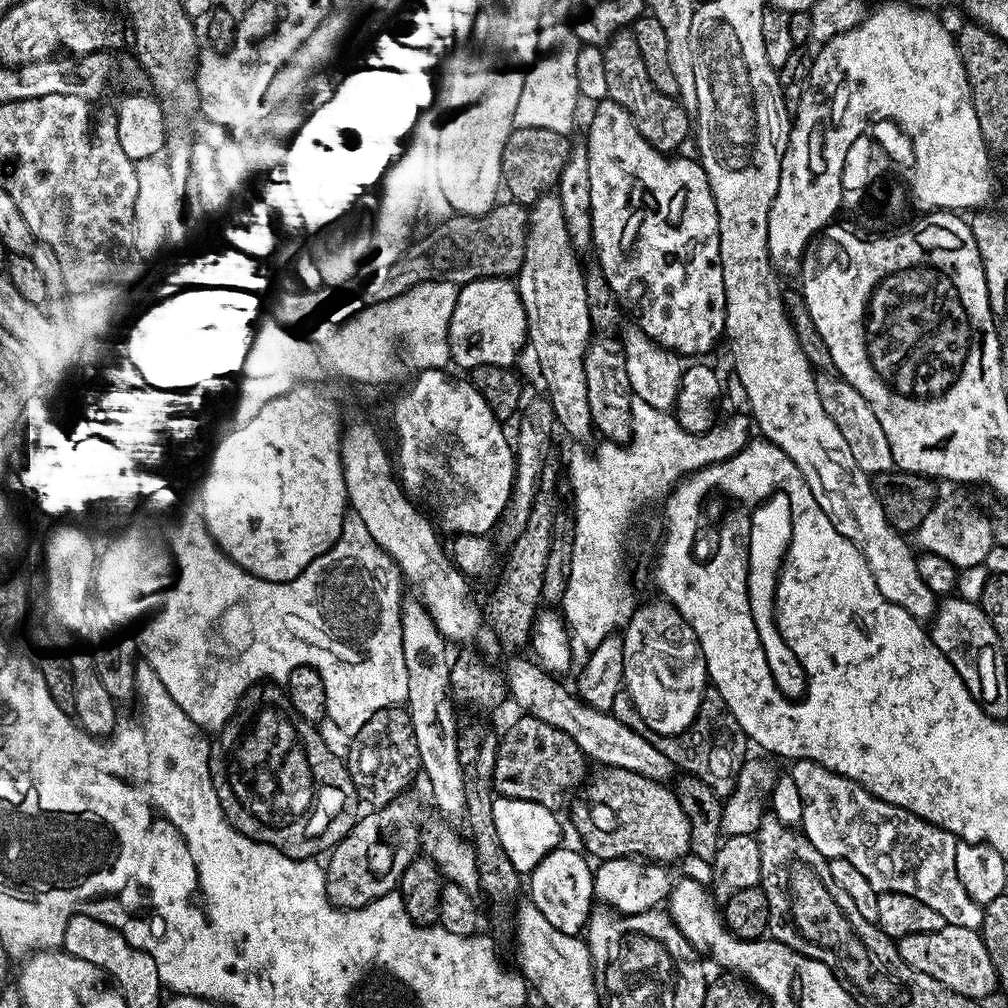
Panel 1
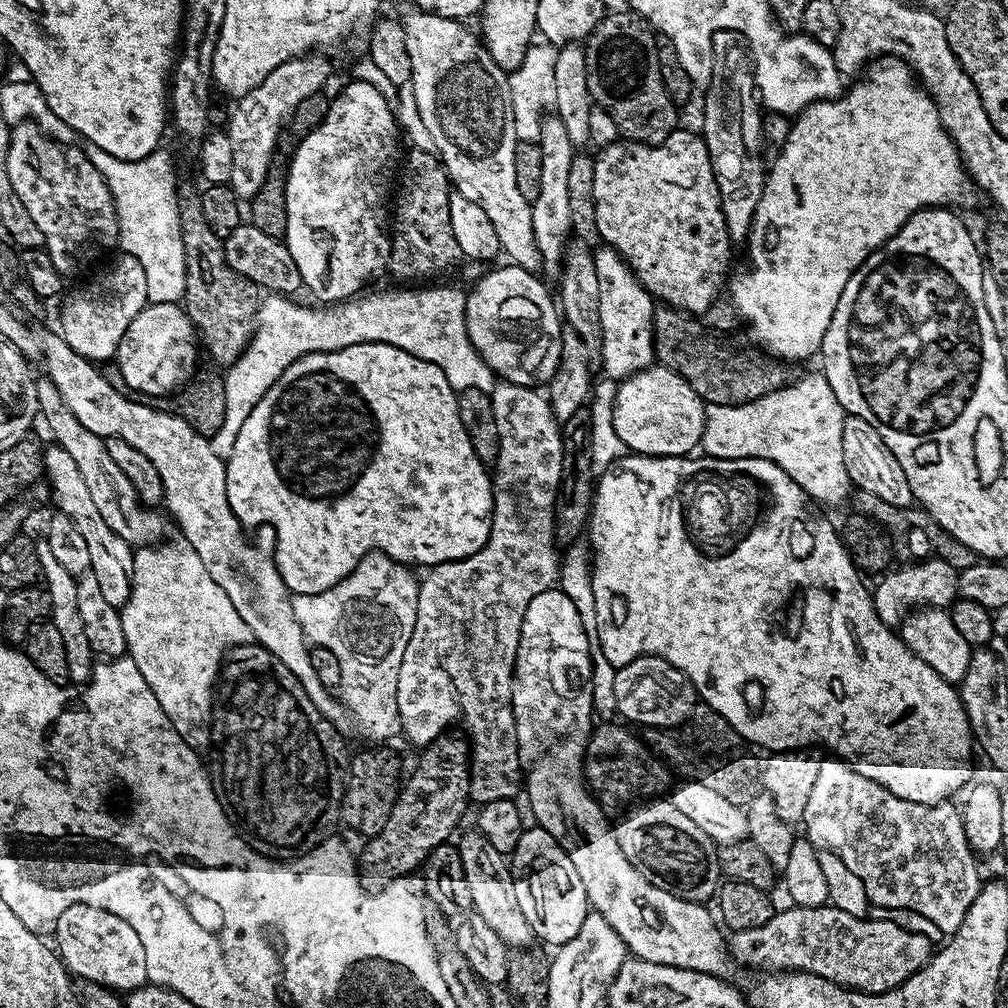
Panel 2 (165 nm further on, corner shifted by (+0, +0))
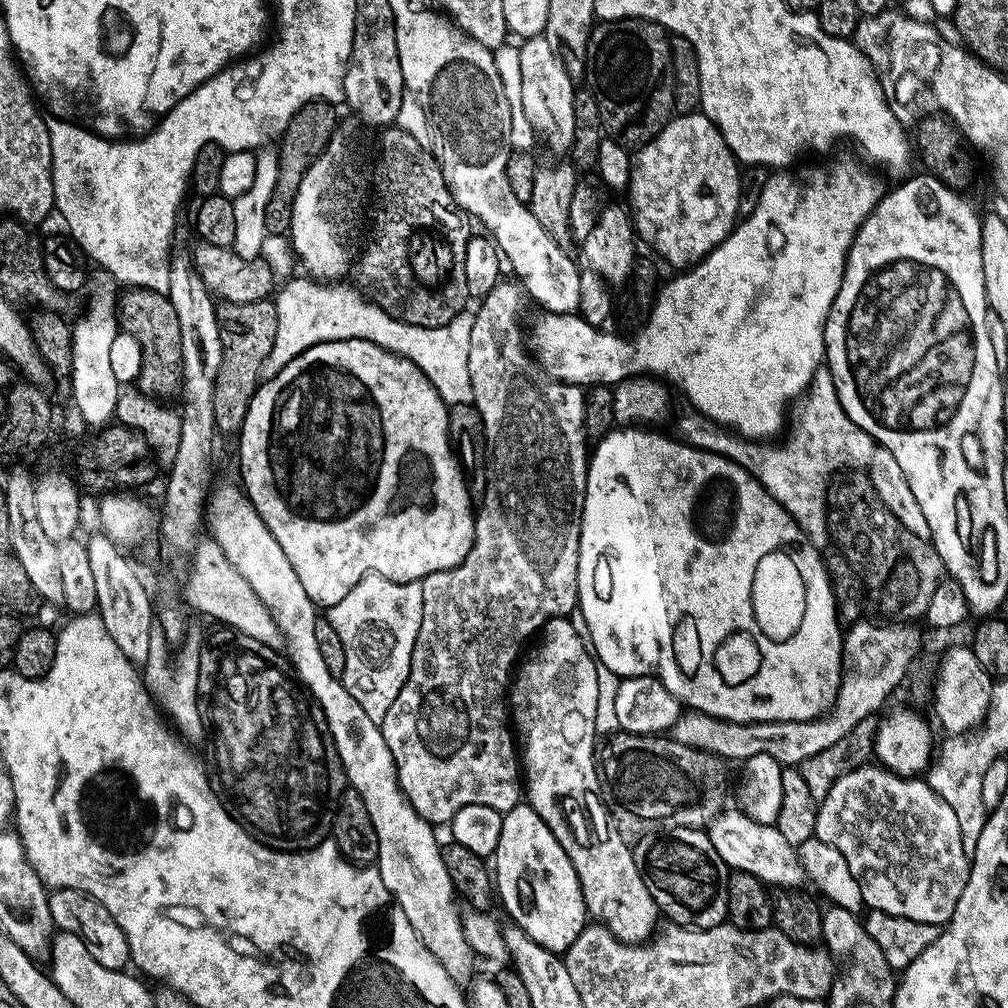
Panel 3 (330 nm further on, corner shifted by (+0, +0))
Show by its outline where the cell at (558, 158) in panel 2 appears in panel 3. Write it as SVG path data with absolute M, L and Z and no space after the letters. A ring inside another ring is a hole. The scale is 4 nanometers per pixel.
M543 35L525 39L516 55L521 65L521 87L518 106L522 108L527 127L533 133L540 132L552 152L567 153L574 138L574 94L573 77L554 54Z

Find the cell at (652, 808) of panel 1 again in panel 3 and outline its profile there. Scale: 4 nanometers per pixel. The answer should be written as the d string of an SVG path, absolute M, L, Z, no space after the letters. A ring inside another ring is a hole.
M668 826L655 834L641 835L632 848L632 861L646 882L646 890L673 925L713 928L727 921L730 869L714 850L707 831Z

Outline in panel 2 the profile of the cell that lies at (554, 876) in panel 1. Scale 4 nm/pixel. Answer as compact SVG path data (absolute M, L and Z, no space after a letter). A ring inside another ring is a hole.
M539 826L525 827L516 843L515 852L510 856L510 867L514 878L514 894L518 894L518 906L522 906L522 914L526 914L526 922L530 922L532 935L537 941L545 940L551 946L559 946L570 942L578 930L582 930L582 922L587 918L590 905L586 898L586 886L582 886L582 878L578 878L578 870L574 870L574 862L562 850L560 841L556 840L545 828Z

